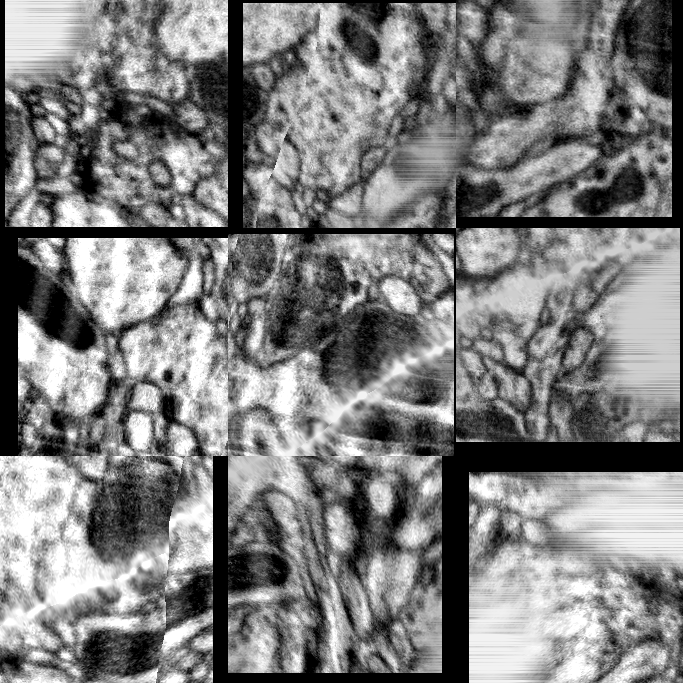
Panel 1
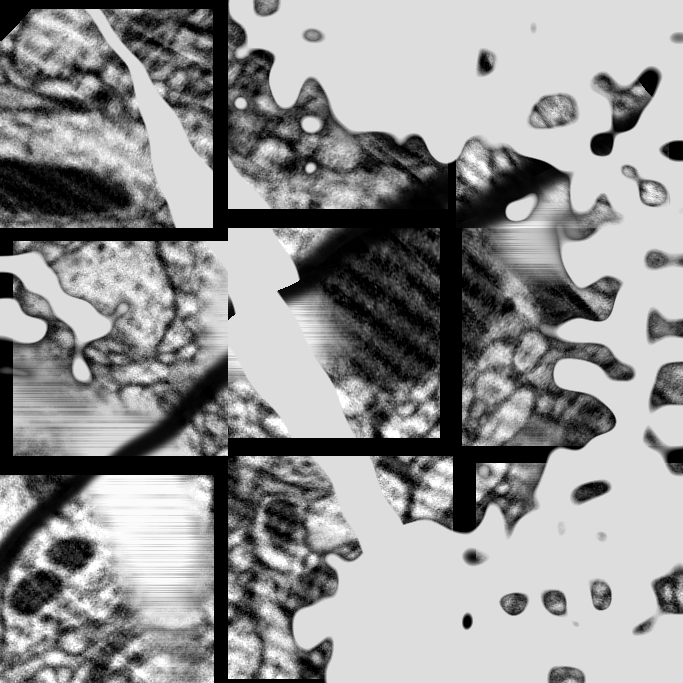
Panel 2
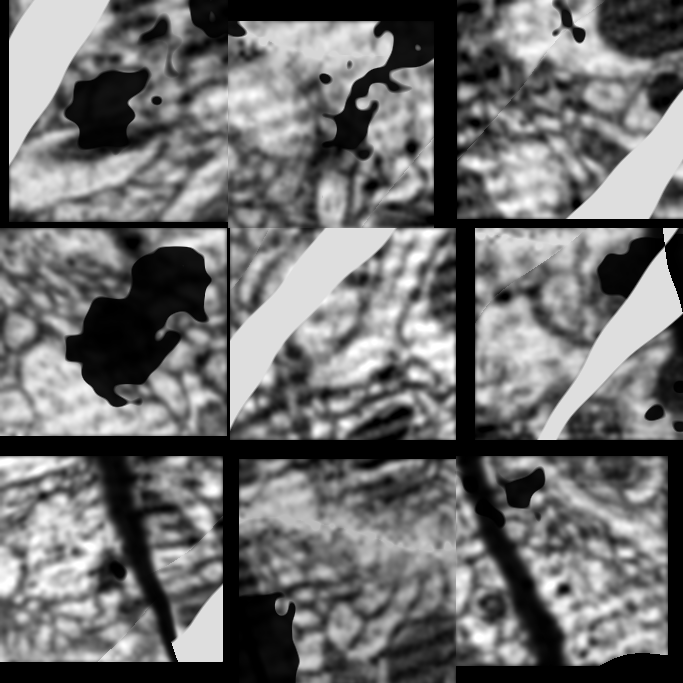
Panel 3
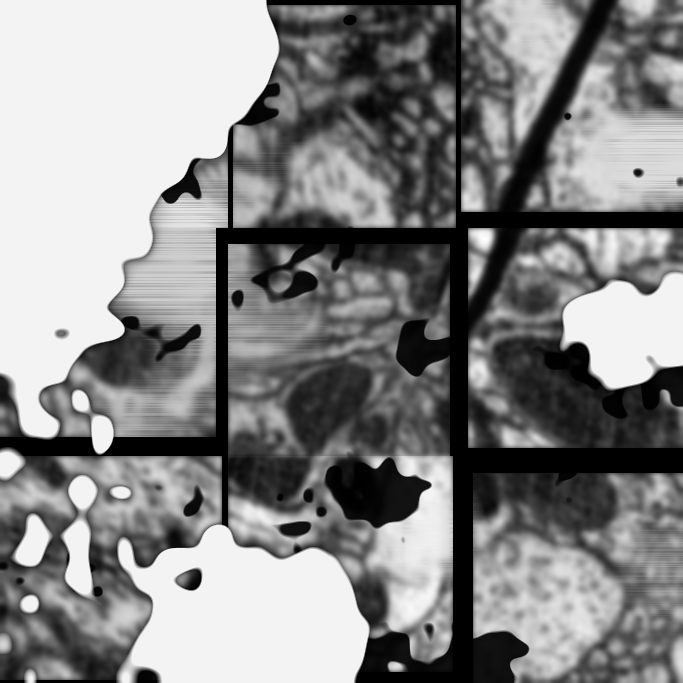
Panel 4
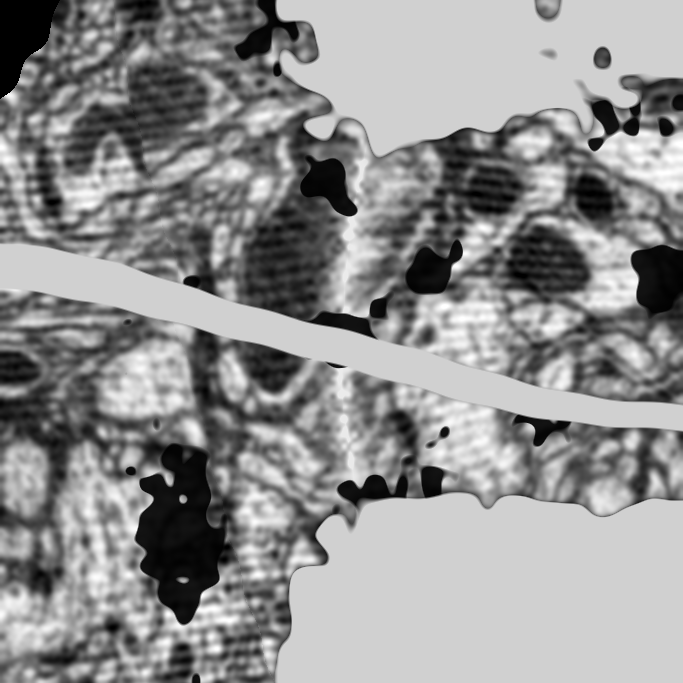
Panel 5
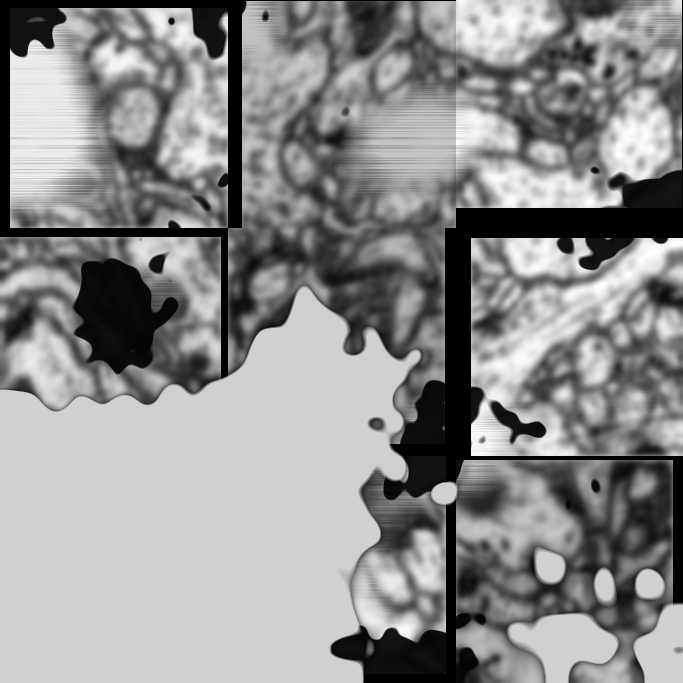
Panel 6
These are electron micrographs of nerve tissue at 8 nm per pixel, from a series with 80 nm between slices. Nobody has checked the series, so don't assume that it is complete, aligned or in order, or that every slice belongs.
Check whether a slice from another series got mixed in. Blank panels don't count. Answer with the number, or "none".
none

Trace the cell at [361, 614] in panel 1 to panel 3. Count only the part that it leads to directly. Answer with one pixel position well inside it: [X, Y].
[218, 101]

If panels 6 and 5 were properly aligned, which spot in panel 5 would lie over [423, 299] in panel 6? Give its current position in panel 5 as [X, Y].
[364, 412]

